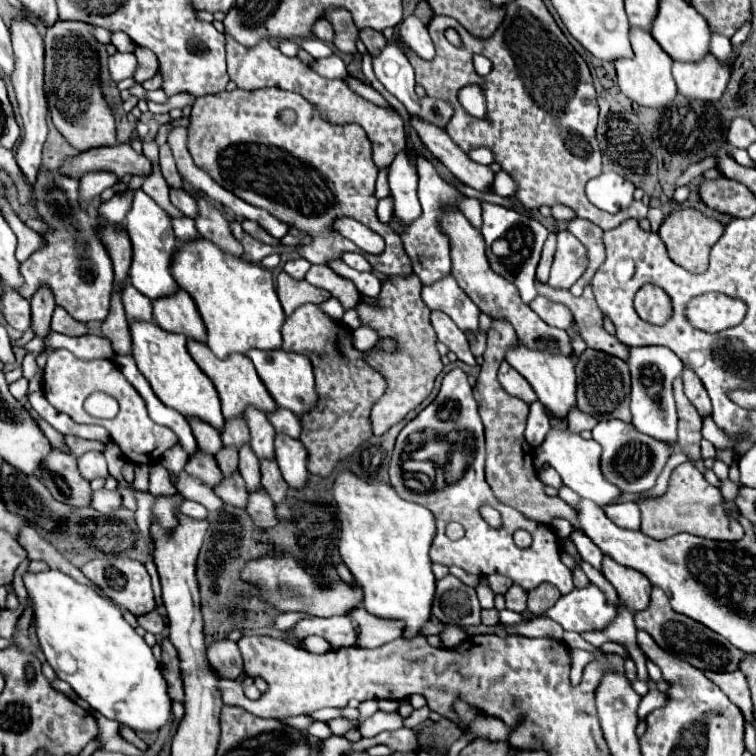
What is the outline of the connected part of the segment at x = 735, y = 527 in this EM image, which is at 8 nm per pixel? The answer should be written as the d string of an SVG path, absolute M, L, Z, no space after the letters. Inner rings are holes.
M693 462L679 464L669 478L667 492L659 498L641 498L637 502L641 510L641 532L663 540L677 532L691 532L695 536L713 538L713 540L739 540L743 536L743 528L737 520L729 516L729 506L725 508L723 496L719 488L711 486L705 476L693 466Z

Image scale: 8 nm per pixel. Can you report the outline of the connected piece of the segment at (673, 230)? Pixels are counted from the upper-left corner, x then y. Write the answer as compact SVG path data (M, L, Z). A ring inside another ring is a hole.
M677 208L671 214L665 216L665 220L659 226L659 234L665 240L669 254L677 260L677 263L691 273L704 272L709 264L709 253L711 246L721 238L725 230L725 224L699 212L693 208Z

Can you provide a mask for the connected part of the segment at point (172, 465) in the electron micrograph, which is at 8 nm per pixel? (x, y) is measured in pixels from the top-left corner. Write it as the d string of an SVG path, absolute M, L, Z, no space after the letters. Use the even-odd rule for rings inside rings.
M173 446L171 450L167 450L167 452L161 456L159 462L161 462L173 476L177 476L177 474L185 468L187 460L189 460L189 456L181 450L181 446Z

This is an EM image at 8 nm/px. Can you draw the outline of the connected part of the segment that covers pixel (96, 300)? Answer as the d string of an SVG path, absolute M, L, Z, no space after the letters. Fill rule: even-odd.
M45 170L39 172L33 190L37 212L47 224L51 224L53 230L45 234L47 244L21 264L25 284L19 294L31 298L39 284L47 284L55 294L57 306L63 306L75 320L105 320L109 314L109 296L113 290L113 266L109 254L95 234L95 218L89 218L79 206L77 180Z

